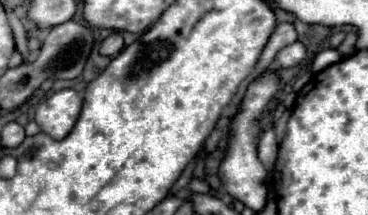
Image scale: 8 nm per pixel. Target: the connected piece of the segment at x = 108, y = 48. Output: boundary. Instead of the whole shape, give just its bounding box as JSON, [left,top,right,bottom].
[100,36,124,56]

